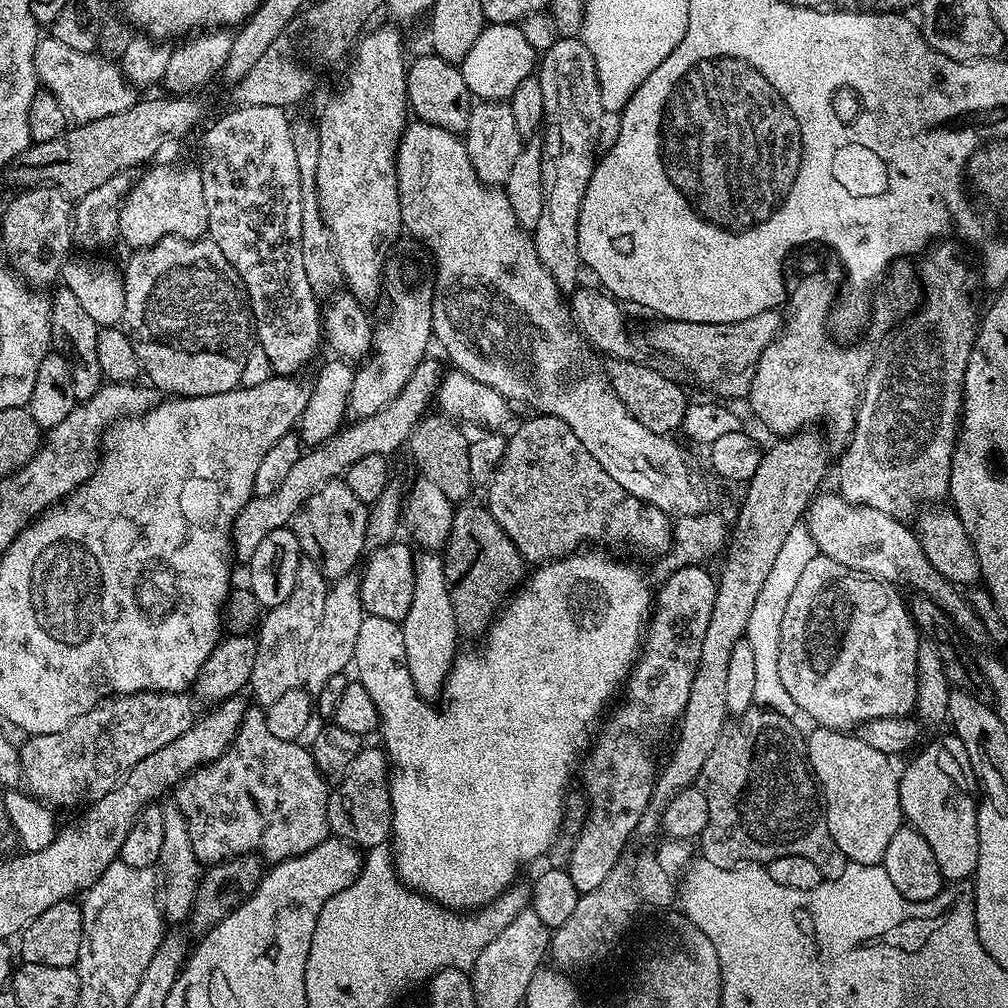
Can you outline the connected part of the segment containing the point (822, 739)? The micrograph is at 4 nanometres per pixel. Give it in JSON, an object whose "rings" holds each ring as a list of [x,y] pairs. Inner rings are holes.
{"rings":[[[819,726],[813,727],[813,729],[813,732],[811,733],[809,731],[806,736],[808,767],[811,768],[819,791],[822,793],[822,807],[824,809],[824,817],[826,818],[826,826],[830,830],[830,838],[834,838],[838,850],[842,850],[842,854],[851,863],[883,864],[886,846],[890,846],[890,838],[894,838],[894,834],[898,834],[898,830],[905,823],[904,811],[900,805],[900,776],[898,772],[892,769],[893,761],[886,754],[882,754],[882,750],[873,750],[871,746],[866,746],[866,742],[862,742],[862,738],[858,738],[851,731],[841,730],[839,728],[822,728]]]}

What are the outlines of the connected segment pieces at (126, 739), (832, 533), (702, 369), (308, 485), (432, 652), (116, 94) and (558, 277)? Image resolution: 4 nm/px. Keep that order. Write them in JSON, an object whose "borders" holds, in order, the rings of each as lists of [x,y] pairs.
{"borders":[[[[135,692],[129,696],[115,695],[100,701],[86,714],[74,718],[74,722],[66,725],[61,732],[28,736],[18,748],[23,787],[37,800],[52,806],[76,804],[87,792],[92,798],[105,796],[110,790],[119,786],[124,775],[135,764],[142,762],[146,754],[162,750],[166,742],[174,742],[178,734],[186,734],[186,730],[190,730],[190,726],[196,723],[198,711],[196,712],[195,706],[192,705],[193,697],[189,696],[184,692]]],[[[832,491],[833,493],[826,492],[817,495],[806,511],[806,527],[809,534],[813,536],[813,542],[816,543],[816,550],[819,555],[834,558],[834,562],[842,562],[842,566],[850,566],[850,570],[858,570],[862,574],[874,576],[878,580],[885,582],[905,580],[910,587],[916,588],[912,590],[915,590],[919,595],[930,597],[962,634],[964,631],[965,636],[972,643],[980,644],[989,639],[987,628],[983,624],[982,618],[968,604],[967,595],[957,585],[949,582],[945,576],[938,574],[938,570],[934,570],[934,566],[930,566],[930,560],[926,558],[915,531],[909,525],[907,528],[903,524],[905,522],[903,519],[891,516],[890,513],[882,510],[874,510],[865,504],[852,504],[835,491]]],[[[773,310],[754,314],[754,318],[742,318],[742,322],[686,322],[663,318],[655,322],[648,332],[654,351],[677,360],[702,387],[720,396],[744,398],[752,385],[762,350],[770,346],[782,327],[782,316]]],[[[434,356],[425,357],[424,361],[415,367],[414,374],[407,380],[406,386],[390,403],[382,406],[382,410],[370,414],[364,420],[352,422],[352,425],[349,423],[320,447],[313,447],[301,454],[298,462],[294,462],[290,474],[286,474],[282,486],[274,490],[274,494],[253,495],[248,505],[236,515],[236,521],[232,524],[235,559],[240,562],[249,560],[254,550],[258,550],[258,542],[262,542],[266,534],[289,527],[295,521],[301,506],[310,498],[310,494],[314,494],[326,482],[343,477],[344,472],[350,470],[354,462],[358,462],[358,458],[366,458],[366,454],[391,457],[392,452],[398,451],[400,447],[403,449],[416,424],[427,415],[428,404],[431,398],[433,401],[439,389],[441,374],[442,367],[440,368]]],[[[424,550],[415,557],[416,586],[412,595],[410,610],[400,624],[402,642],[406,642],[406,662],[410,676],[414,678],[416,692],[425,700],[432,702],[444,688],[448,680],[448,671],[453,671],[458,656],[456,639],[456,619],[446,586],[444,561],[435,551]]],[[[50,34],[41,38],[34,50],[34,70],[43,91],[54,94],[69,121],[76,124],[94,122],[110,114],[122,114],[122,110],[138,99],[137,89],[124,79],[117,61],[96,52],[74,50]]],[[[561,36],[554,40],[545,52],[543,49],[538,60],[538,79],[542,86],[542,106],[544,107],[542,125],[544,201],[542,202],[542,218],[538,218],[538,226],[534,229],[534,239],[538,258],[542,258],[542,266],[550,270],[561,293],[571,294],[581,283],[580,272],[582,273],[578,250],[578,214],[582,210],[582,198],[586,198],[586,186],[596,168],[598,159],[596,143],[600,140],[600,127],[604,124],[606,113],[602,106],[602,94],[598,86],[598,70],[594,66],[594,54],[590,54],[583,39],[575,36]]]]}

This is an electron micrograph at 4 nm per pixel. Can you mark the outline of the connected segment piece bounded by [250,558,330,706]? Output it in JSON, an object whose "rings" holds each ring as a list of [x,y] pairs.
{"rings":[[[301,559],[298,582],[294,582],[290,598],[286,598],[282,606],[274,606],[263,613],[256,636],[256,657],[250,681],[250,692],[256,695],[257,705],[267,706],[278,702],[282,694],[303,685],[306,650],[309,649],[310,638],[322,621],[329,587],[330,581],[322,574],[320,567],[312,560]]]}

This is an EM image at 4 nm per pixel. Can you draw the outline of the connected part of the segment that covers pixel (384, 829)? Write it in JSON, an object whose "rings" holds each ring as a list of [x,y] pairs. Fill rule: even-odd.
{"rings":[[[361,747],[358,758],[328,798],[328,826],[337,837],[361,850],[388,844],[392,835],[392,799],[388,789],[390,765],[383,747]]]}

